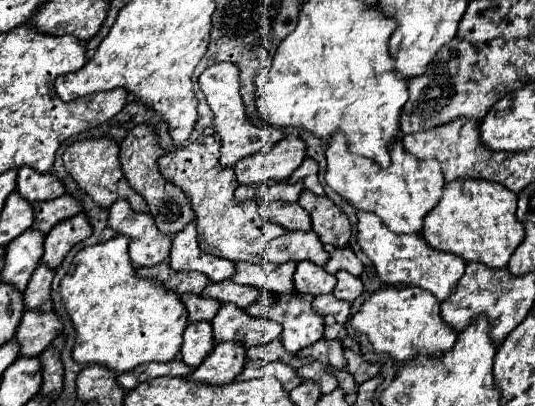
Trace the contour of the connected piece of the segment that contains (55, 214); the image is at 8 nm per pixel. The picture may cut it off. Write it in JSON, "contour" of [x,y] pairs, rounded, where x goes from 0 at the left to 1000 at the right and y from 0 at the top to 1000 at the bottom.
{"contour":[[[120,475],[116,485],[93,490],[93,495],[71,495],[64,500],[64,564],[90,574],[105,549],[138,534],[146,520],[153,520],[153,495],[138,490],[135,480]]]}

